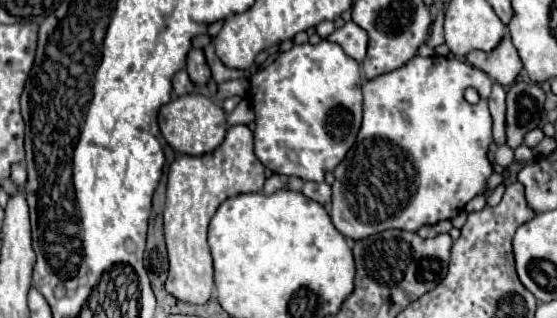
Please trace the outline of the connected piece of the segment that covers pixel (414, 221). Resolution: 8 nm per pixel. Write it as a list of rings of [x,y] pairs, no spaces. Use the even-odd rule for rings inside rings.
[[[415,56],[411,58],[407,64],[403,64],[401,68],[393,70],[393,72],[387,72],[387,74],[381,74],[373,80],[365,80],[363,82],[363,126],[359,130],[359,136],[357,136],[357,142],[355,142],[355,156],[353,158],[345,158],[337,168],[335,168],[335,182],[333,182],[333,206],[331,206],[331,220],[335,224],[335,228],[351,238],[351,240],[363,240],[375,232],[383,232],[383,230],[393,230],[393,228],[399,228],[399,230],[411,230],[411,232],[417,232],[423,224],[429,224],[429,222],[437,222],[437,220],[445,220],[445,218],[455,218],[463,208],[465,204],[475,198],[477,194],[485,194],[487,190],[487,180],[489,176],[493,174],[493,166],[487,158],[487,152],[489,152],[489,146],[493,142],[491,138],[491,116],[489,116],[489,110],[487,110],[487,98],[489,98],[489,92],[491,92],[491,86],[493,86],[493,80],[477,70],[475,66],[459,60],[459,58],[451,58],[451,56],[431,56],[431,58],[423,58],[423,56]],[[473,86],[479,96],[481,96],[481,102],[479,104],[469,104],[465,102],[463,98],[463,92],[465,88]]]

